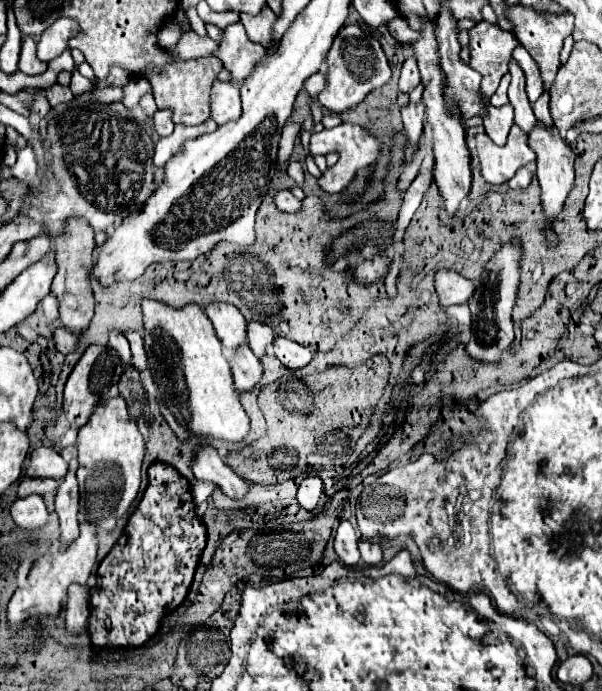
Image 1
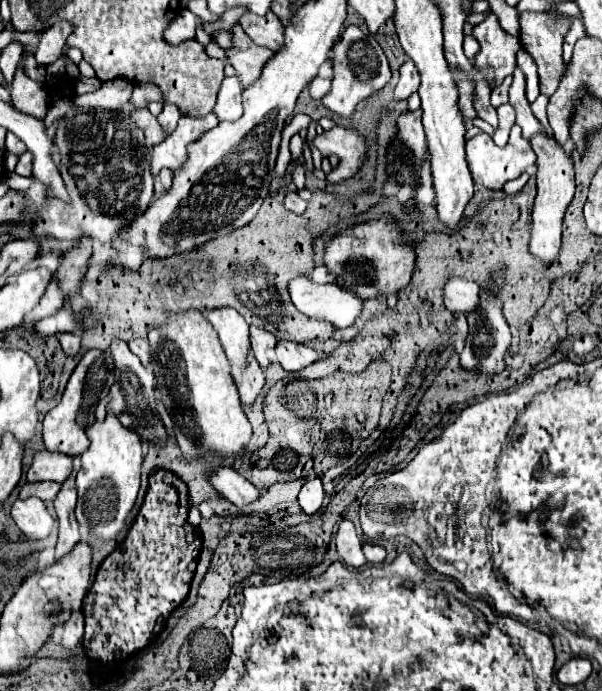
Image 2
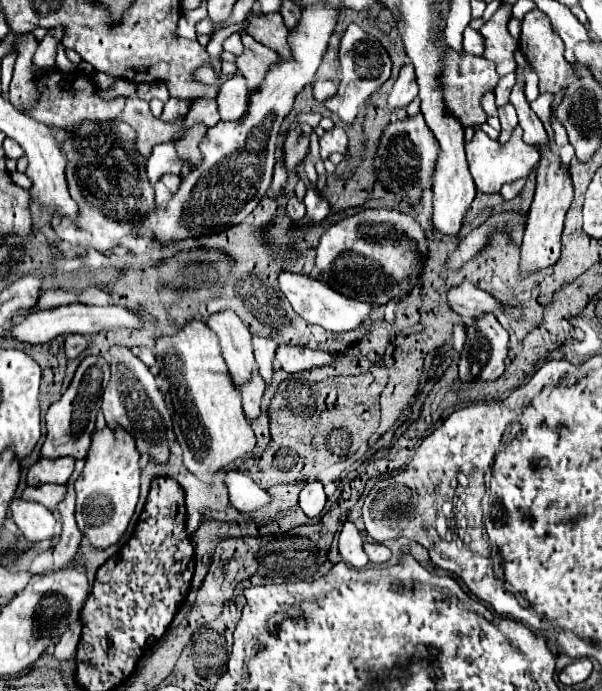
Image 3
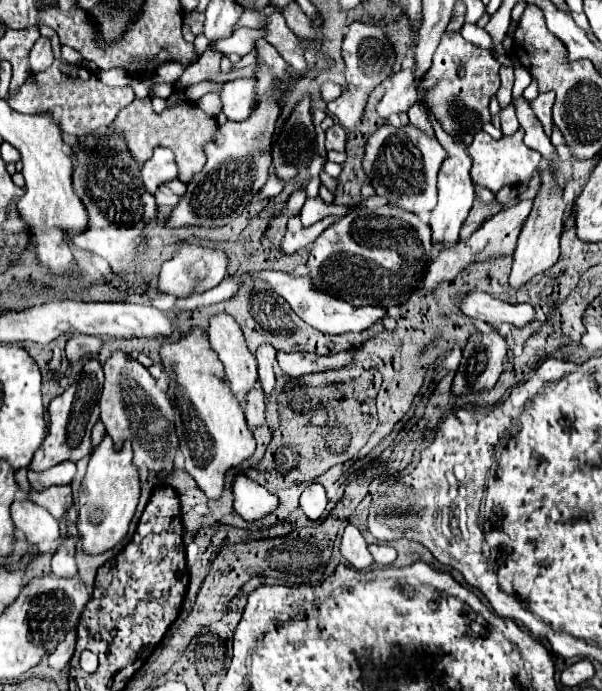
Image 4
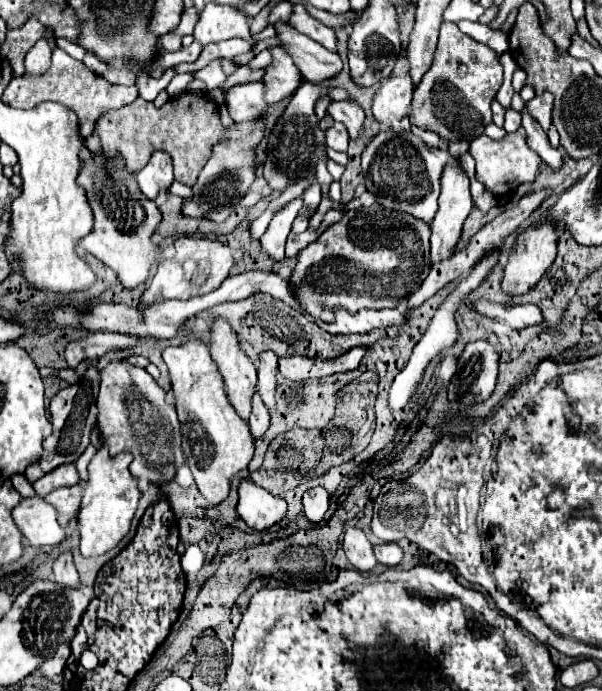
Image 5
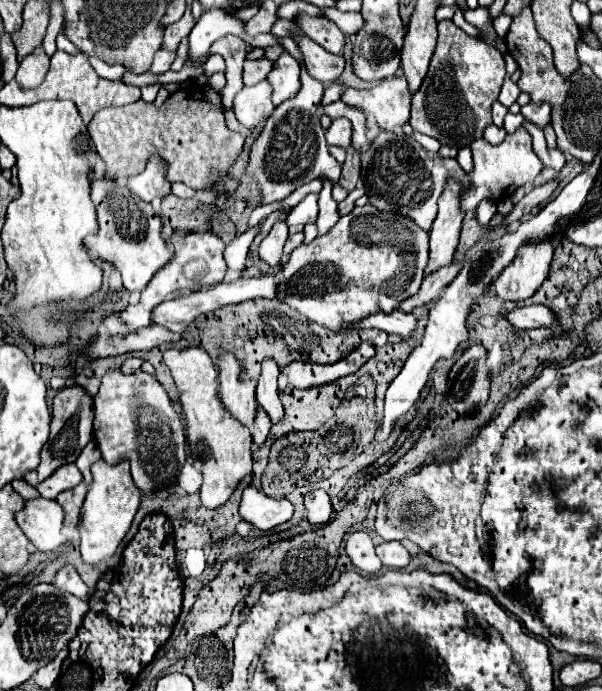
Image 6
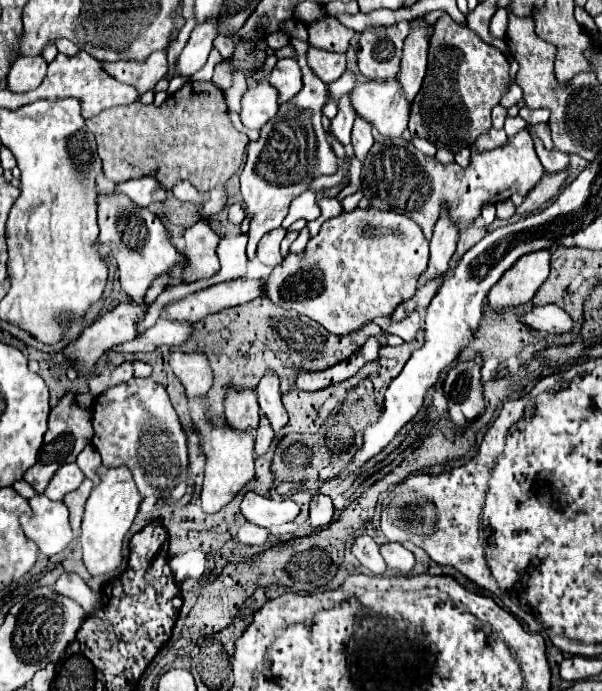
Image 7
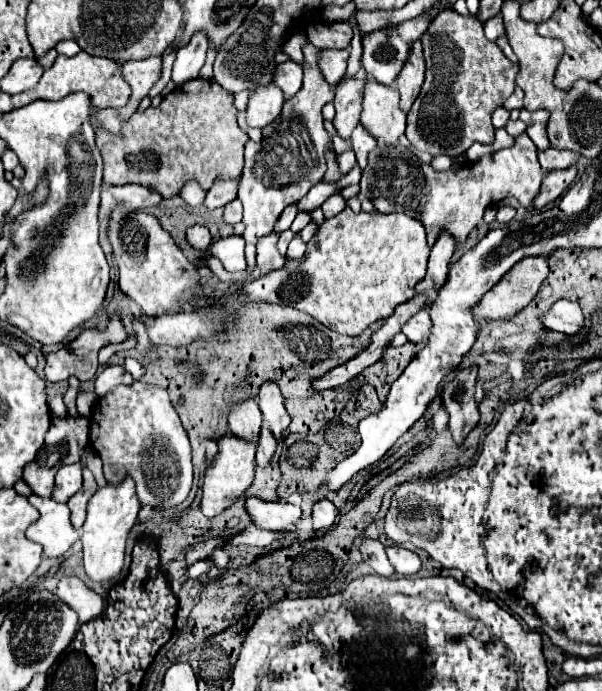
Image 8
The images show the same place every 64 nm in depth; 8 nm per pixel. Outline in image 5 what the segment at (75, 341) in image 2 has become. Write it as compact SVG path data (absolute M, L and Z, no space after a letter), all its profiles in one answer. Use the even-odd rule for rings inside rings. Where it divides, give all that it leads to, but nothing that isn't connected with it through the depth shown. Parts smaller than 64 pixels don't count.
M92 332L84 336L82 340L70 342L66 346L66 362L68 368L76 368L82 360L96 360L102 354L110 350L124 350L132 348L136 344L136 336L124 336L124 334L112 334L112 332Z

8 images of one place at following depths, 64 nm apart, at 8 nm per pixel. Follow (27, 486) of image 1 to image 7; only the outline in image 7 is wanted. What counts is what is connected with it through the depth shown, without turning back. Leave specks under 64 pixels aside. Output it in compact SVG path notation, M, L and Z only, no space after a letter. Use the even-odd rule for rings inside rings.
M84 480L78 490L66 494L64 500L62 500L70 510L70 526L72 526L72 530L80 530L80 522L82 522L82 514L84 514L84 502L86 502L90 490L92 490L92 482Z

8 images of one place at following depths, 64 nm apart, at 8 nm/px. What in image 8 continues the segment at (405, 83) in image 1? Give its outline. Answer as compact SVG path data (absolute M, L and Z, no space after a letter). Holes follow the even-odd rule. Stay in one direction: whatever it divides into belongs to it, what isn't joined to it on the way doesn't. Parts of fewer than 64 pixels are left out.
M368 80L362 90L360 122L384 144L396 144L406 130L406 112L398 104L398 90Z

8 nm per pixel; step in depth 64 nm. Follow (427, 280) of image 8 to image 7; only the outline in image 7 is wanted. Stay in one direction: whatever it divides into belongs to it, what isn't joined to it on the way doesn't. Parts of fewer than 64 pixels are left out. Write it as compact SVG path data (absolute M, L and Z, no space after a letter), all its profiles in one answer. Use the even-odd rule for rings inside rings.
M442 206L442 214L440 214L440 218L434 226L434 234L430 238L430 262L418 282L426 282L426 280L446 274L450 270L448 264L450 264L452 254L456 252L456 244L458 244L458 228L450 220L448 208Z

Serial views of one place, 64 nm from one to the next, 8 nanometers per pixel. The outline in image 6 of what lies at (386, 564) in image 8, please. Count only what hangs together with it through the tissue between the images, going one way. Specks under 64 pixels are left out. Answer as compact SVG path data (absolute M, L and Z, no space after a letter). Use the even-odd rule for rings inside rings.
M352 532L348 536L346 554L352 564L366 574L376 574L382 568L382 562L374 552L374 542L366 532Z

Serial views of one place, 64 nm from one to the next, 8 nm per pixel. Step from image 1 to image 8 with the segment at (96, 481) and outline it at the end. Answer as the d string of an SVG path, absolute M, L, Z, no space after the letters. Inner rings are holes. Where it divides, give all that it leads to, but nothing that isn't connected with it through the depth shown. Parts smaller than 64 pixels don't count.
M126 476L120 484L106 484L98 488L96 494L88 502L88 516L82 526L82 544L84 544L84 560L86 560L86 574L92 580L106 580L118 576L124 566L124 548L128 532L132 530L138 518L140 502L134 490L134 480Z

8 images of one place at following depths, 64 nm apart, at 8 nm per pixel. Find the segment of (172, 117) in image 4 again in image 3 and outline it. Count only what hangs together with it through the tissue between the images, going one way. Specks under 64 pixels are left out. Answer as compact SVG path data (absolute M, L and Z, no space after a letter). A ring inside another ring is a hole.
M132 96L126 102L122 120L128 122L132 128L136 128L138 152L144 156L150 156L150 152L156 144L172 140L182 126L182 118L176 124L168 124L168 122L162 122L160 118L154 118L148 104L144 100L140 100L138 96ZM196 124L192 130L186 132L184 138L180 138L180 140L176 142L178 154L182 156L186 168L194 168L194 166L198 166L198 164L202 162L202 154L200 154L200 150L198 150L198 144L202 142L206 130L208 130L208 128L206 128L204 124Z

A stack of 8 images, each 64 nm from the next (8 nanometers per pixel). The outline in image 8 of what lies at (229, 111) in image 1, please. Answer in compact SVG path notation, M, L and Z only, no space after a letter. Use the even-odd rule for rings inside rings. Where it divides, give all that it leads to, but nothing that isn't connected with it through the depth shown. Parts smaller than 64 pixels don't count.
M268 84L266 88L254 90L246 104L246 124L250 128L264 128L280 114L282 104L284 96L278 86Z

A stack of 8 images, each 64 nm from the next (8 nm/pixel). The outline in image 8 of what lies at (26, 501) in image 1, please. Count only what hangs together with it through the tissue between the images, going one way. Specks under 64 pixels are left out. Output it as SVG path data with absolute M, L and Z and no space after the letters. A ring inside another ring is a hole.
M32 494L28 500L40 512L40 518L28 526L26 536L42 546L44 556L62 556L80 538L70 524L70 508L52 498L40 498L36 494Z

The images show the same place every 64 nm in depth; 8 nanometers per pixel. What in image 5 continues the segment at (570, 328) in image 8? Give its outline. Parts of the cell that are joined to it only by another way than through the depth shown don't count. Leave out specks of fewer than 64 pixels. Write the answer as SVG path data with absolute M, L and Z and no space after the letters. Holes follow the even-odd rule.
M478 298L478 300L472 302L472 310L486 316L486 318L490 318L490 320L494 320L494 322L508 324L508 326L512 326L516 330L542 322L542 312L534 304L506 306L506 304L498 304L498 302Z

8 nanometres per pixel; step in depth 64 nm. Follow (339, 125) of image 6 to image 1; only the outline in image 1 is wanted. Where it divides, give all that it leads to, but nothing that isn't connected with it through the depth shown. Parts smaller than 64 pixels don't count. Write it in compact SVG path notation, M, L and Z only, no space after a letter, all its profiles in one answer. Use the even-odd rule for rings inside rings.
M340 124L340 126L330 128L330 130L324 128L322 132L314 132L310 138L310 154L326 155L328 152L338 152L340 160L336 162L336 166L328 167L326 172L322 172L322 176L318 178L318 186L320 186L320 190L324 190L328 194L336 194L336 192L342 192L346 188L346 184L354 178L358 168L364 168L364 166L378 160L380 142L374 136L368 136L356 124Z

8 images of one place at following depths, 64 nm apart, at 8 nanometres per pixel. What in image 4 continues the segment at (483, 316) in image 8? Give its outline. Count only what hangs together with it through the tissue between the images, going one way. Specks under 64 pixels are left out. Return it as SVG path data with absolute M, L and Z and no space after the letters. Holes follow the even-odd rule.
M544 168L542 184L534 198L534 212L530 212L522 234L518 238L518 246L514 250L514 266L510 274L510 286L520 288L522 284L530 282L536 274L552 268L560 258L560 234L562 234L562 216L568 206L564 198L564 188L558 184L558 178L552 174L552 168Z

